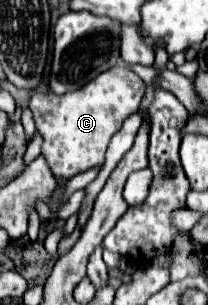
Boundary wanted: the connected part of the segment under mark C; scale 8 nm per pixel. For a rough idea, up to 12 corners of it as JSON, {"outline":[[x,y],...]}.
{"outline":[[126,66],[28,102],[54,176],[102,166],[146,84]]}

